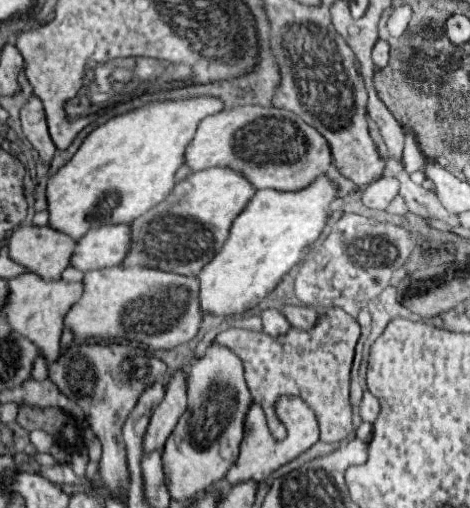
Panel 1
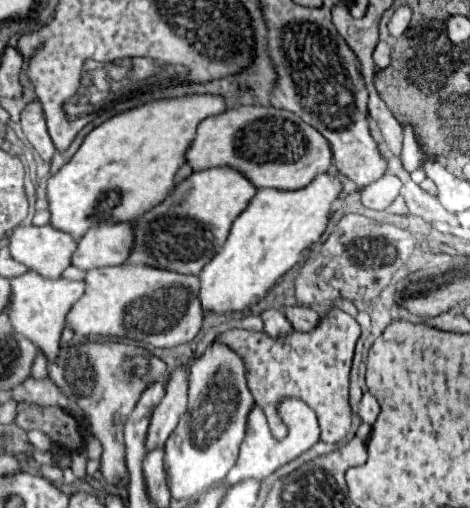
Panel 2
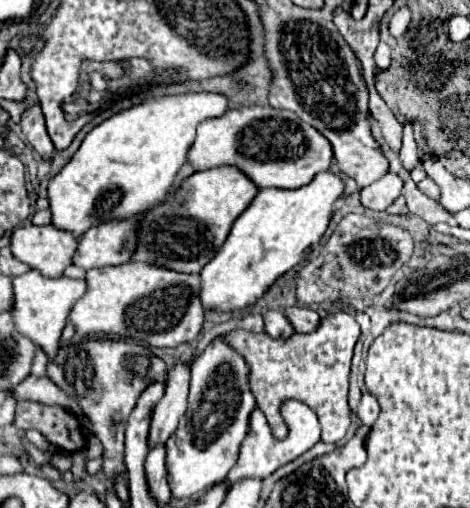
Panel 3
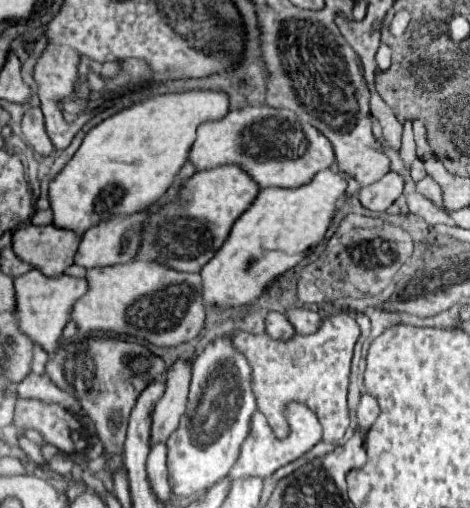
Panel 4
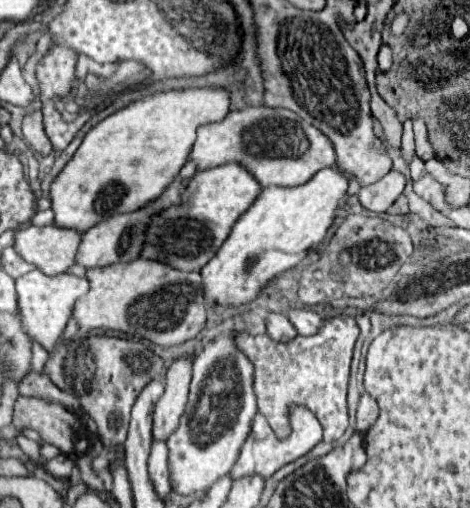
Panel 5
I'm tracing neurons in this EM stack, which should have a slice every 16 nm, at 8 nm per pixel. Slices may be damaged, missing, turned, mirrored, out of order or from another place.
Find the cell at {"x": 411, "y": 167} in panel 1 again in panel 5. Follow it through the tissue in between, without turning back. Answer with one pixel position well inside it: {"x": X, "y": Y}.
{"x": 408, "y": 150}

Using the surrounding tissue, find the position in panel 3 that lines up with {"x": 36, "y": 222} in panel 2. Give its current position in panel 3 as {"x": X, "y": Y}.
{"x": 36, "y": 222}

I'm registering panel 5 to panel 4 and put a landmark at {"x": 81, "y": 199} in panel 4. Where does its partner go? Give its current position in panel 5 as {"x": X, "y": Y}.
{"x": 81, "y": 199}

